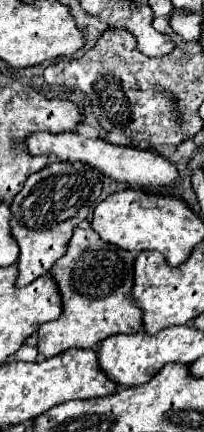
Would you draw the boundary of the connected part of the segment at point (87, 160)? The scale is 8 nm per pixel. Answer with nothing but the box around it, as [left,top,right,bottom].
[26,131,180,189]

